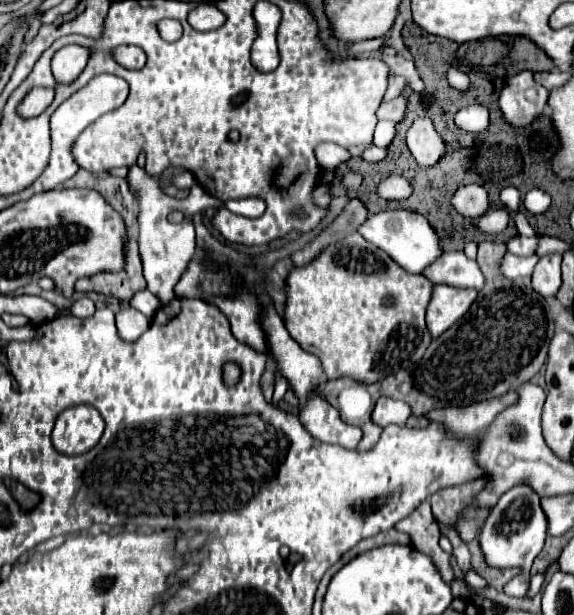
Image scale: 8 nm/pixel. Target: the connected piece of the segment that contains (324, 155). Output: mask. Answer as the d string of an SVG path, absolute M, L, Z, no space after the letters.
M321 143L321 145L315 149L315 155L317 155L319 165L321 165L325 171L335 171L341 163L353 159L353 155L351 155L347 149L339 147L339 145L335 145L335 143Z

